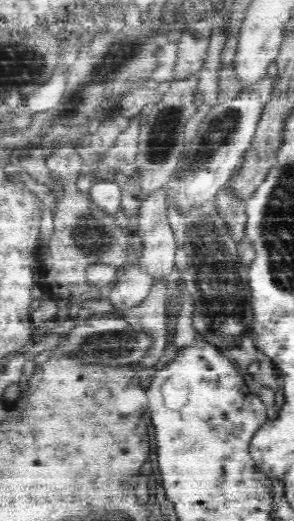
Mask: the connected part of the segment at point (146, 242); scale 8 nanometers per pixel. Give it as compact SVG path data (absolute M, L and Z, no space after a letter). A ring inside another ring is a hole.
M158 188L150 192L137 212L137 230L142 232L143 256L136 262L153 276L169 274L178 250L178 238L168 221L168 192Z

